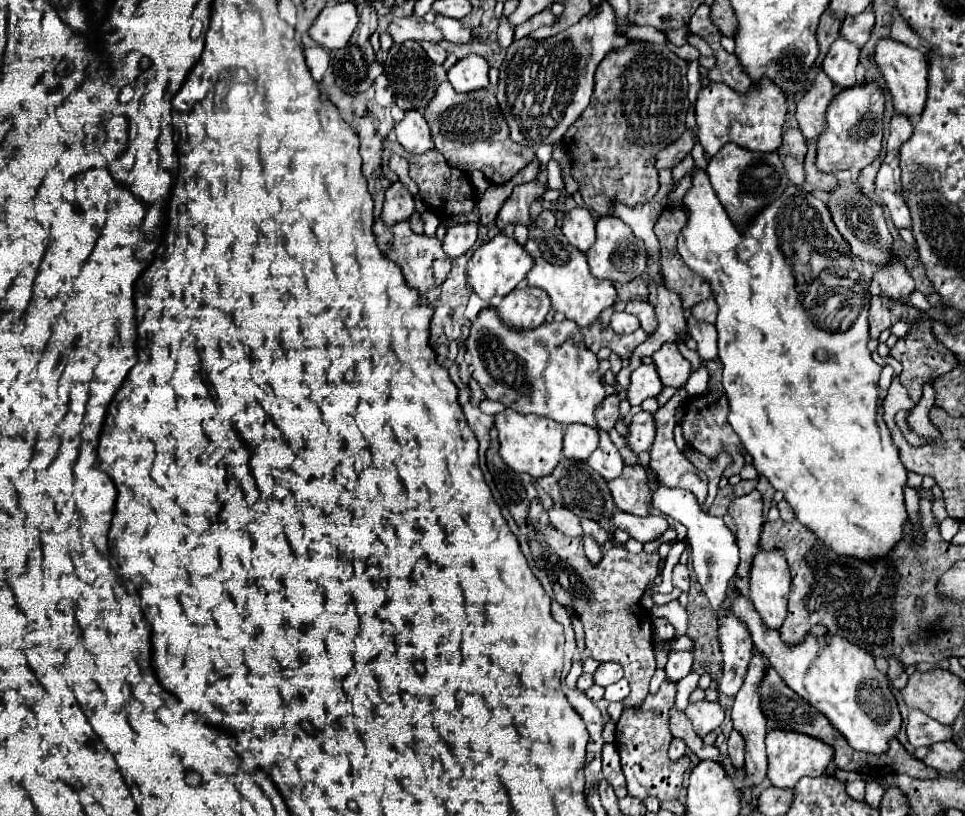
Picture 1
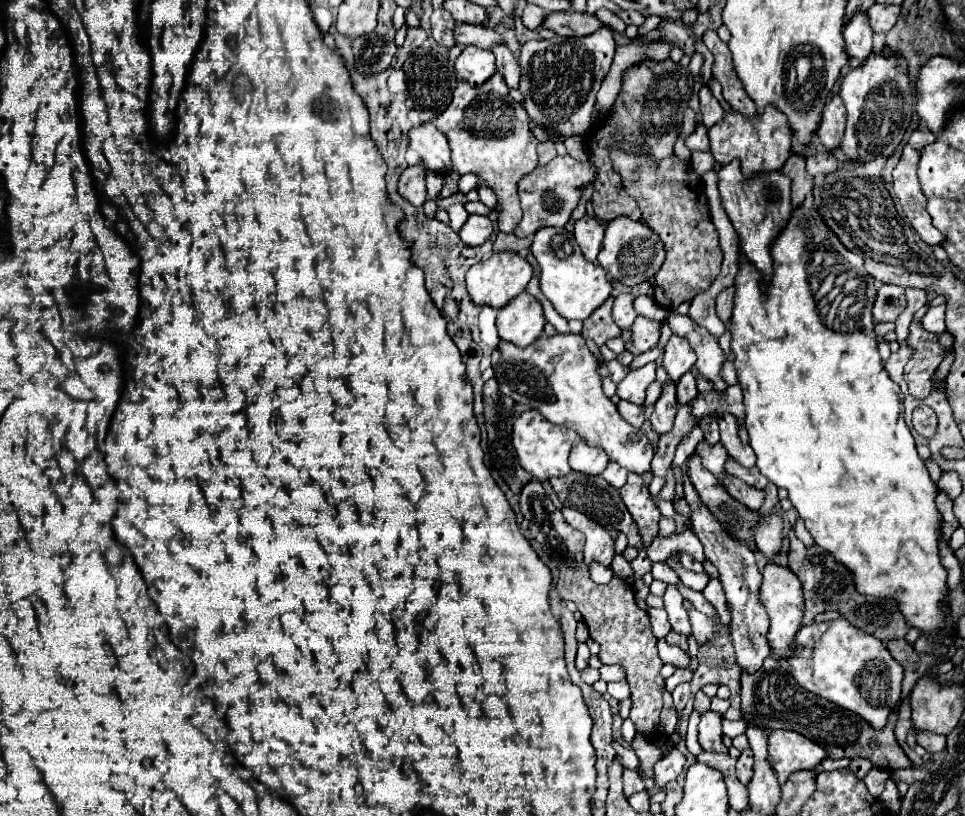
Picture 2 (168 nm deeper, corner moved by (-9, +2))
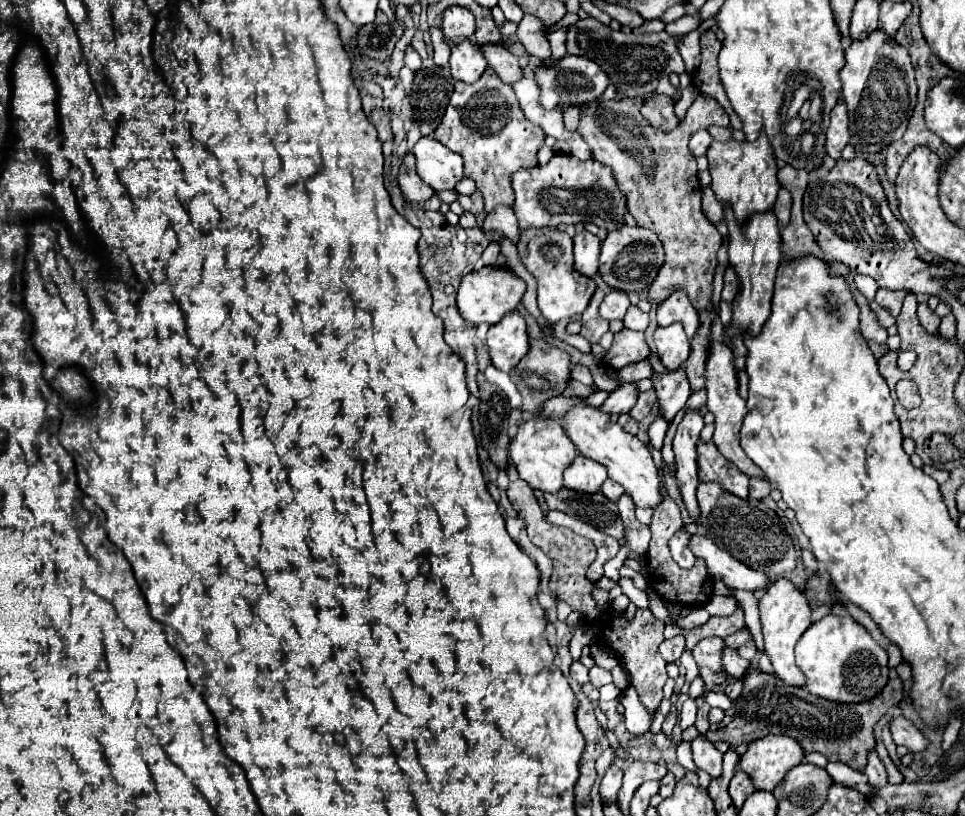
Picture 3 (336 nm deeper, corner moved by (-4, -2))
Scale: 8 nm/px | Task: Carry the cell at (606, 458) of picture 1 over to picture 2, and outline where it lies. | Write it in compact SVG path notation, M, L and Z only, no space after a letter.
M608 462L608 466L606 466L606 470L602 472L602 476L604 476L604 480L606 480L608 484L612 484L614 488L622 488L622 486L624 486L624 482L626 482L628 472L626 472L626 470L622 470L618 464Z

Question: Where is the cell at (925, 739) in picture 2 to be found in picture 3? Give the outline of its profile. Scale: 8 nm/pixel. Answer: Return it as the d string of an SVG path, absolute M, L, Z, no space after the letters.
M895 714L889 722L889 730L891 730L891 736L893 736L893 742L895 744L903 744L909 748L909 752L919 752L923 748L927 748L927 740L925 736L907 720L903 718L901 714Z

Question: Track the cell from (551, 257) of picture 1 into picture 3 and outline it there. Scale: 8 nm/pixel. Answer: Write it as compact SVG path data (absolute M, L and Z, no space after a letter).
M557 228L521 230L519 240L517 240L517 252L523 266L537 280L537 304L539 304L541 314L547 320L565 320L565 318L581 316L581 312L587 308L595 292L595 282L575 272L571 236Z

